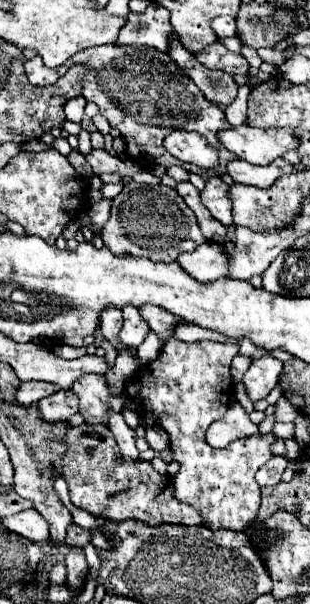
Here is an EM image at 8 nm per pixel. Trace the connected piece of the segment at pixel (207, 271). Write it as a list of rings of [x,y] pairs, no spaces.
[[[204,243],[193,252],[185,252],[177,258],[183,269],[203,283],[217,281],[227,275],[229,253],[217,243]]]

